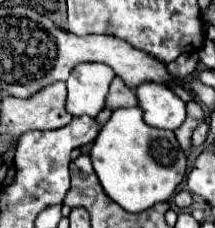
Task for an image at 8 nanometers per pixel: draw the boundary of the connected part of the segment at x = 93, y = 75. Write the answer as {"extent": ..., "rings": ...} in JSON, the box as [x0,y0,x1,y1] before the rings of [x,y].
{"extent":[66,63,114,117],"rings":[[[80,63],[72,69],[66,85],[68,99],[66,111],[70,115],[90,115],[96,117],[104,109],[108,95],[108,85],[114,73],[104,63]]]}

